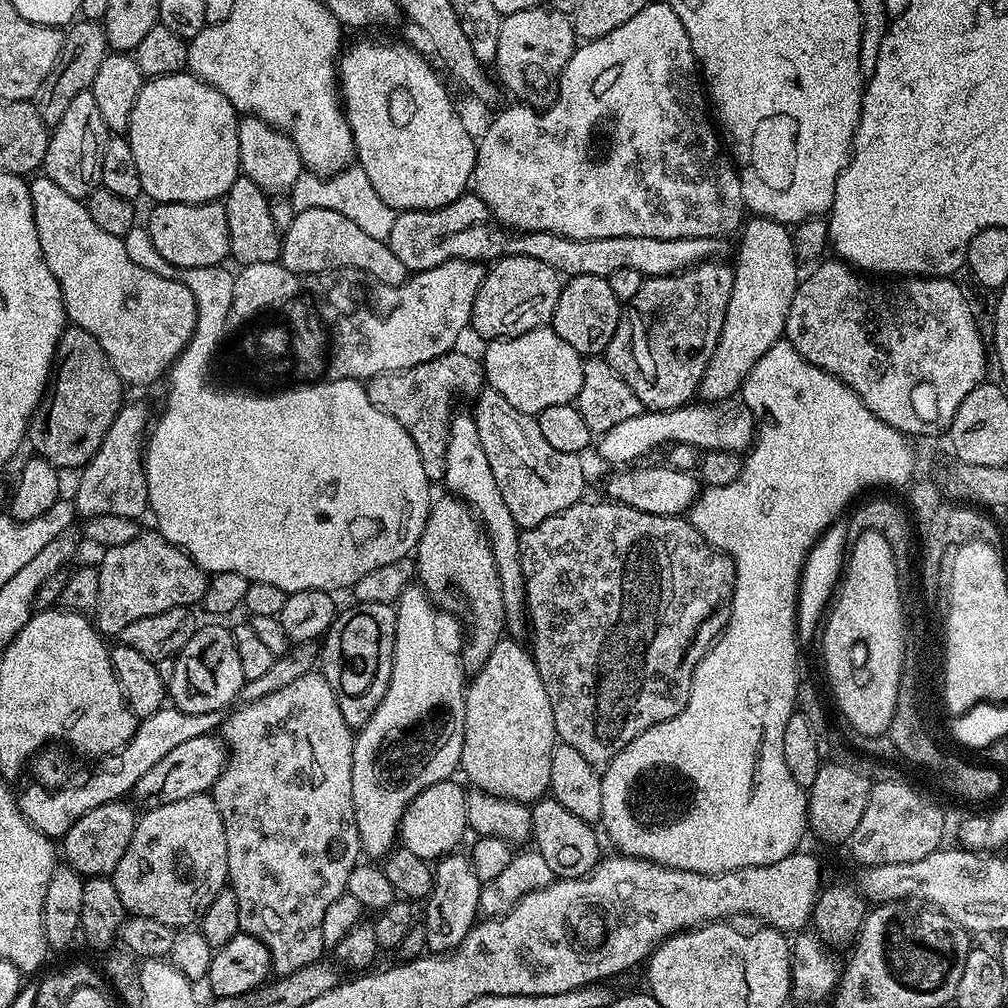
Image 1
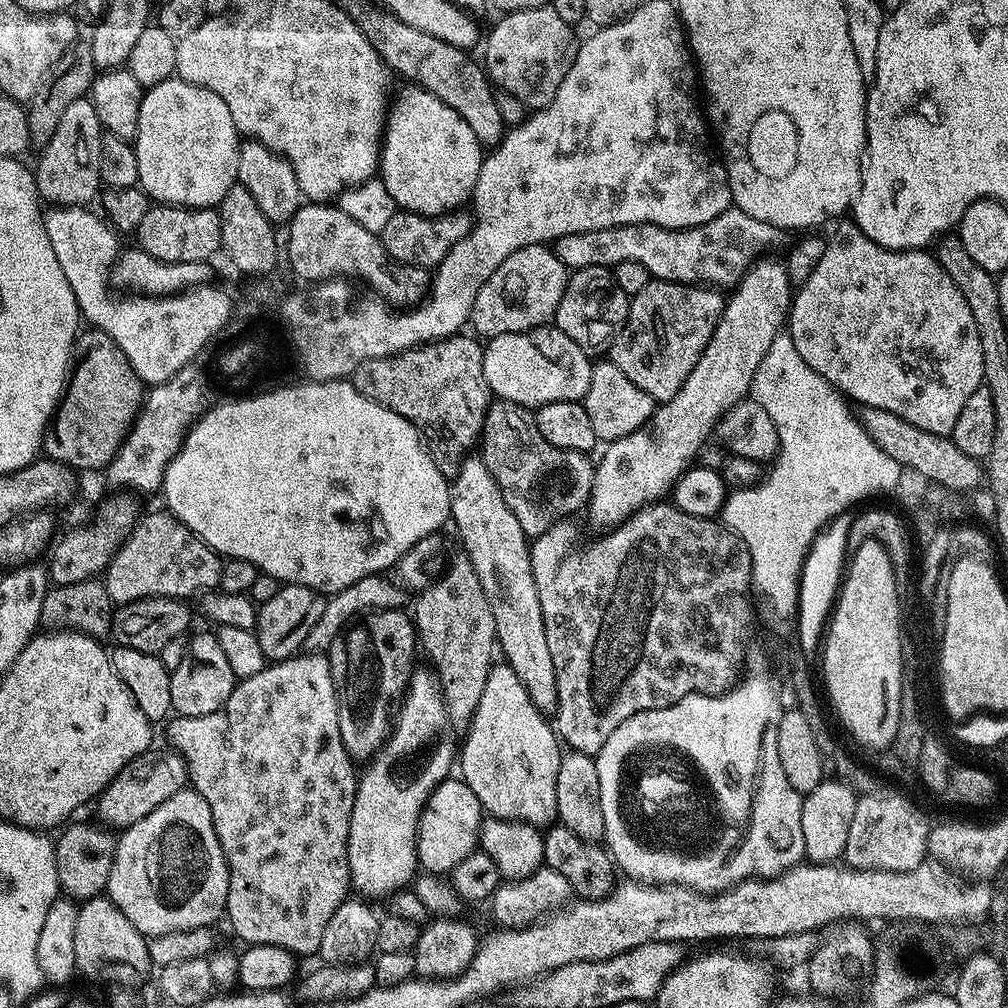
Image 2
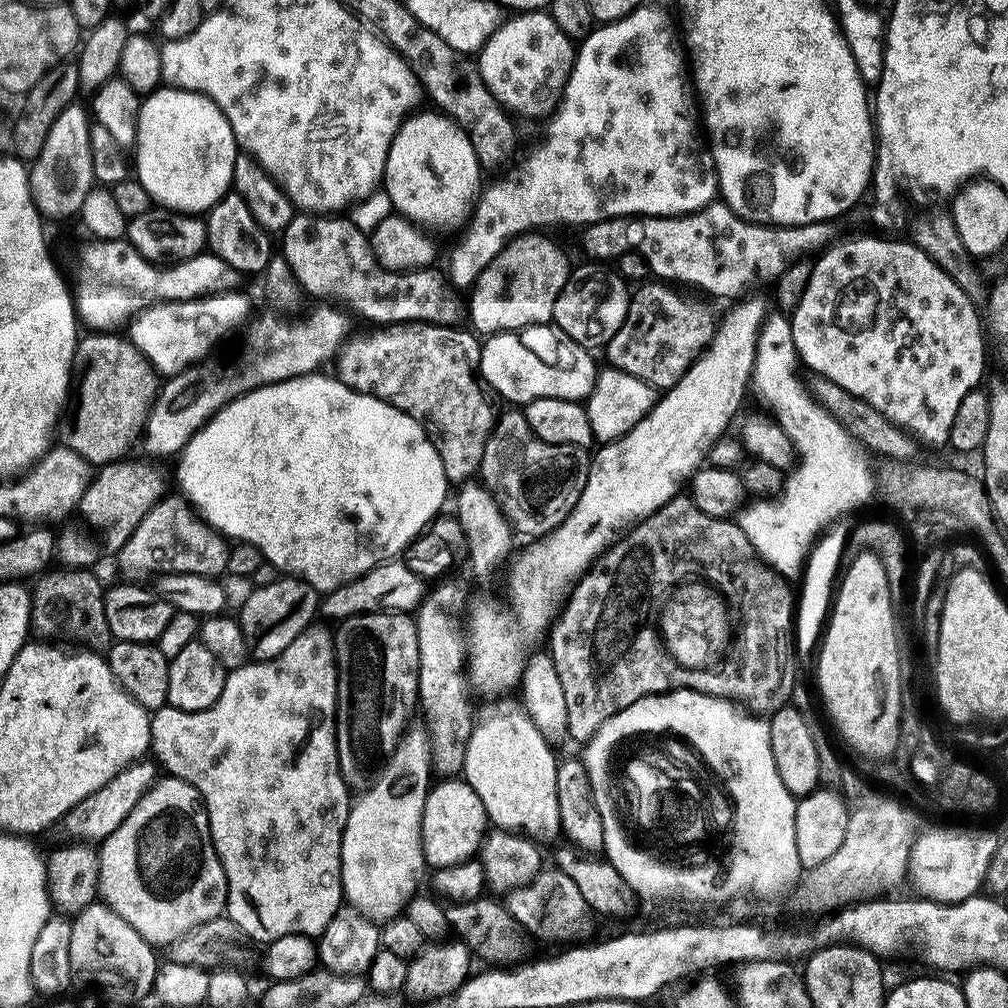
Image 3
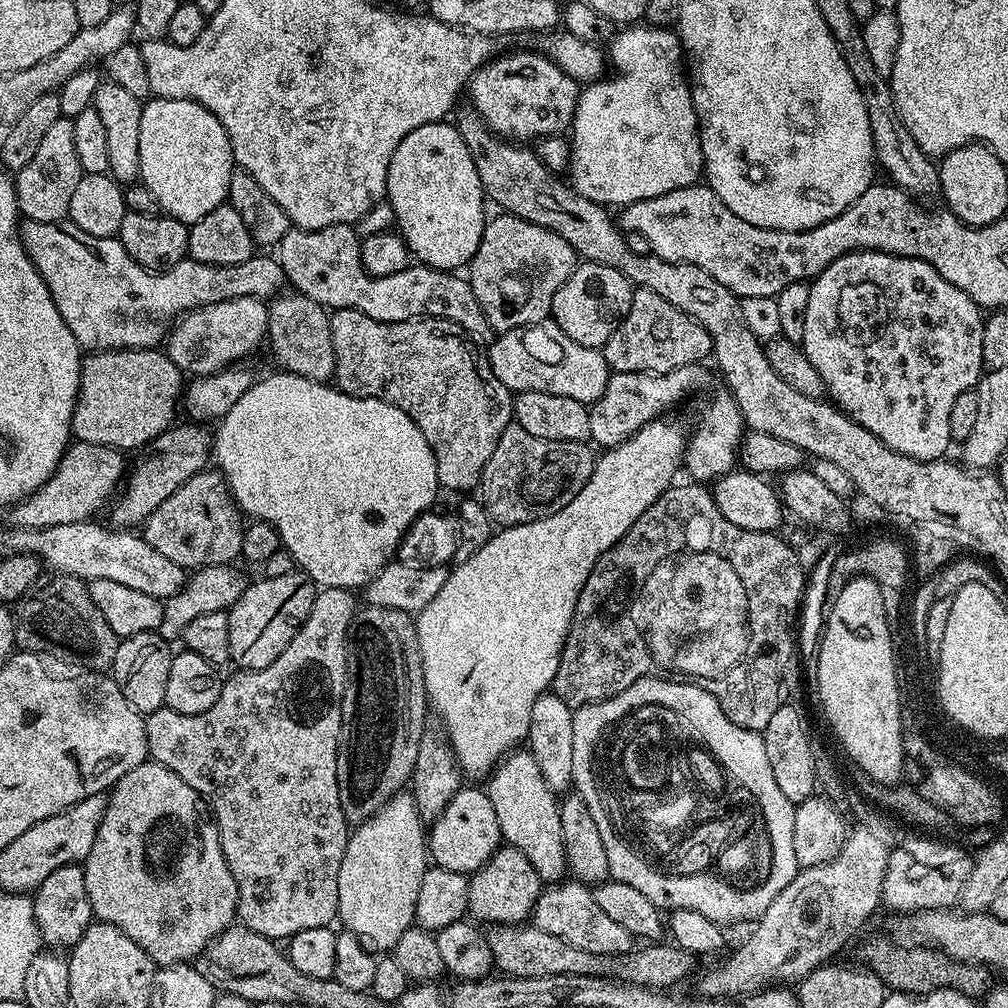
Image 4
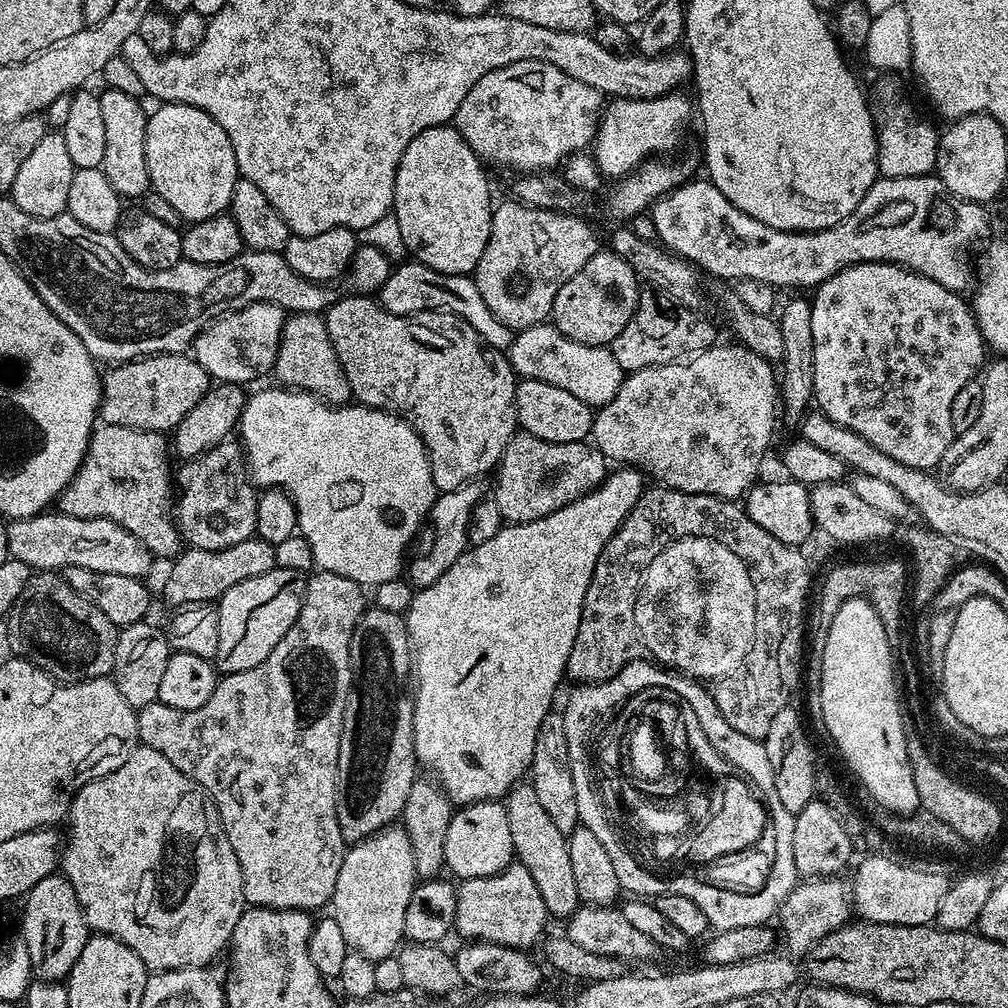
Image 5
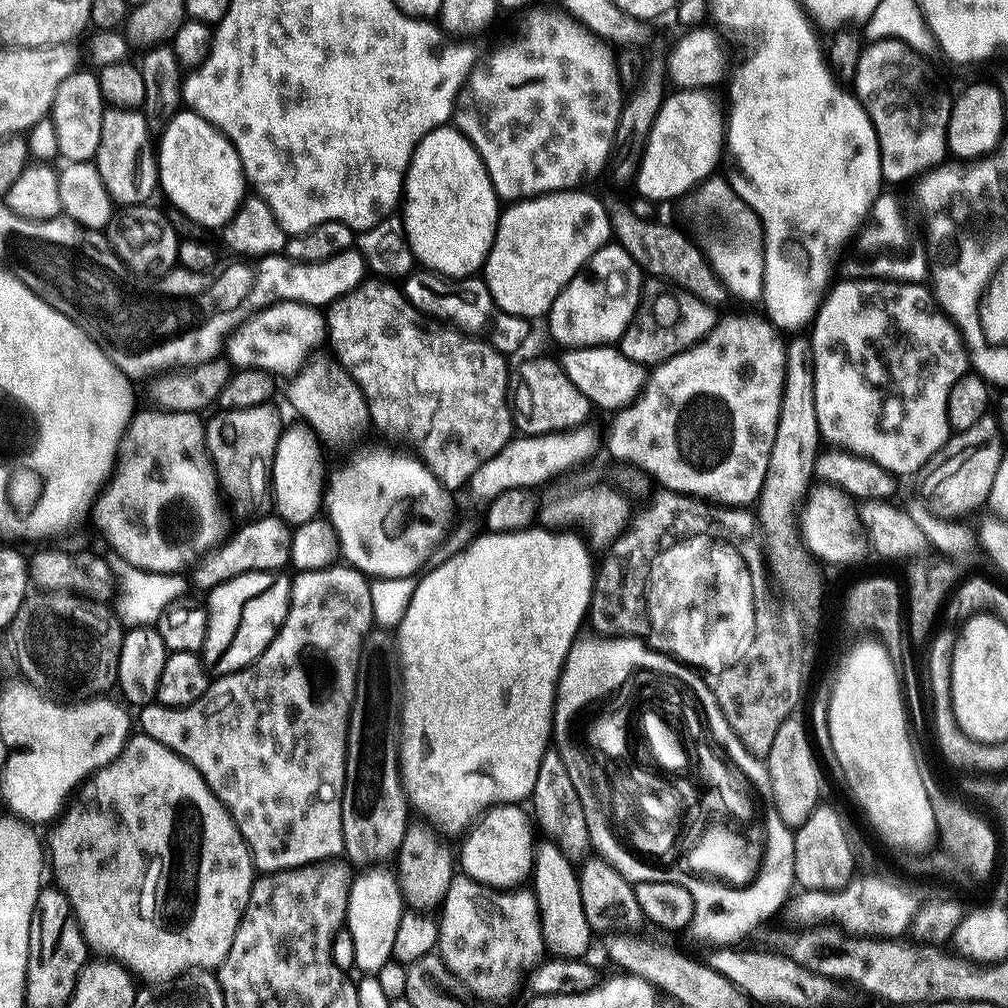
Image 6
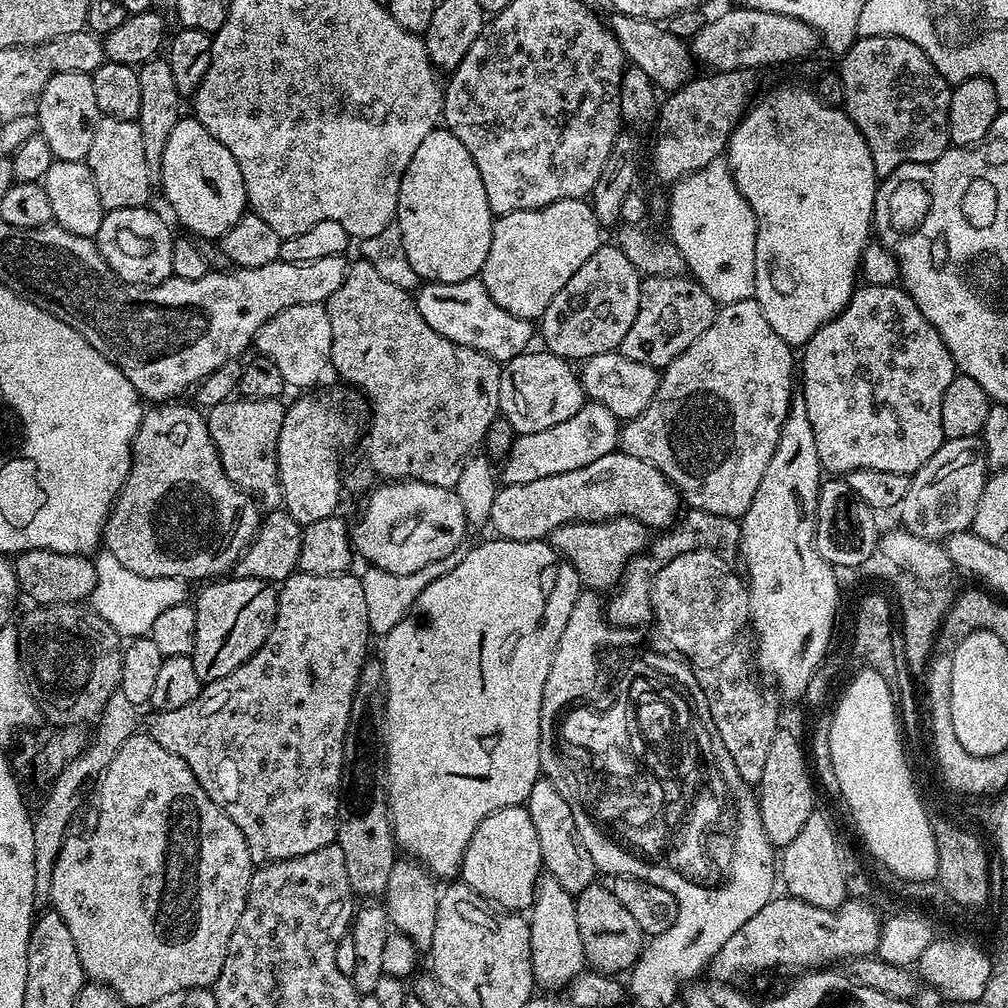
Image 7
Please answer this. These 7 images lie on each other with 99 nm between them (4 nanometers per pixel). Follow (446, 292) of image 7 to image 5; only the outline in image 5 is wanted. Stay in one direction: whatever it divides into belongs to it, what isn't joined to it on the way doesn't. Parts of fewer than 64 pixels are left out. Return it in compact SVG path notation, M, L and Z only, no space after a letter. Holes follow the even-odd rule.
M419 262L408 263L393 267L392 273L388 275L388 281L380 287L378 303L385 310L407 310L409 314L422 314L422 306L426 306L433 313L442 314L444 306L444 314L461 316L459 319L471 326L489 348L506 350L512 345L513 329L507 328L494 314L494 310L486 306L471 275L455 276L439 272Z

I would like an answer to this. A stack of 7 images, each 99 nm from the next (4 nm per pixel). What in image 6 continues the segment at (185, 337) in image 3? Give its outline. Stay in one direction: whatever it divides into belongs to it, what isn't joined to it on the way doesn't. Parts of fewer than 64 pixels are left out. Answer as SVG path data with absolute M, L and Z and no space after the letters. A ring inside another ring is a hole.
M282 300L261 308L234 329L226 341L226 356L237 369L257 368L277 377L291 377L300 371L316 348L326 340L326 316L319 307Z

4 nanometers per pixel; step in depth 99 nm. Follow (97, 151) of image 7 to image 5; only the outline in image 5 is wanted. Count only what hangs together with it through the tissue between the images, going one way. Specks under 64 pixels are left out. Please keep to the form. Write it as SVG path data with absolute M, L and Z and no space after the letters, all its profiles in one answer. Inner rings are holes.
M105 87L103 91L99 97L106 134L106 154L102 154L100 168L119 197L142 198L152 187L150 170L146 166L146 126L149 113L144 112L141 101L135 96L122 94L122 90L110 87Z

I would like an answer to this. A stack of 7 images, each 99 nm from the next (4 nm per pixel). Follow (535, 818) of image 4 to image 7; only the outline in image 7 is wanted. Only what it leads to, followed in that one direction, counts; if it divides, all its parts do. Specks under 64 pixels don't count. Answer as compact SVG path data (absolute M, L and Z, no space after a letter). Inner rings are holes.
M555 878L539 881L536 899L530 909L530 948L533 965L539 966L538 980L548 988L568 986L585 971L584 947L578 930L576 900Z

